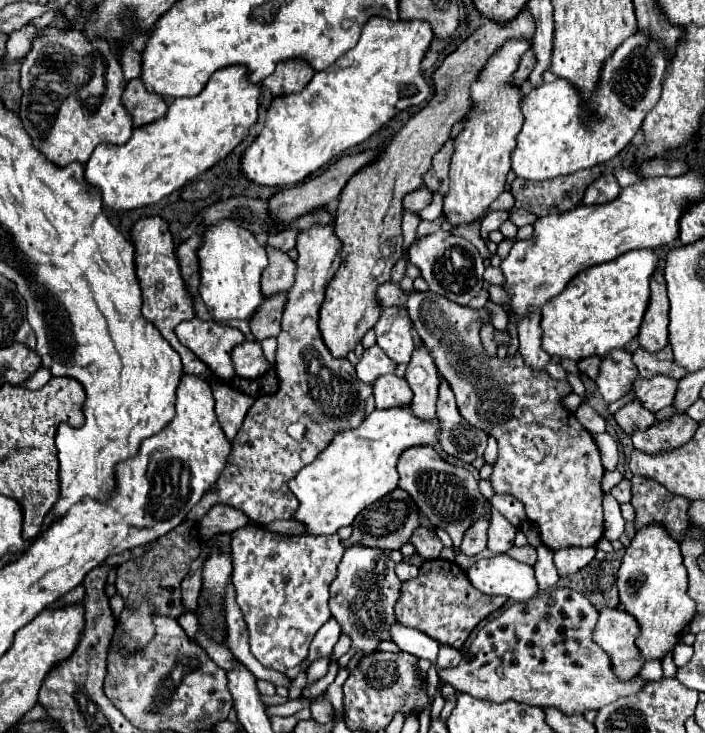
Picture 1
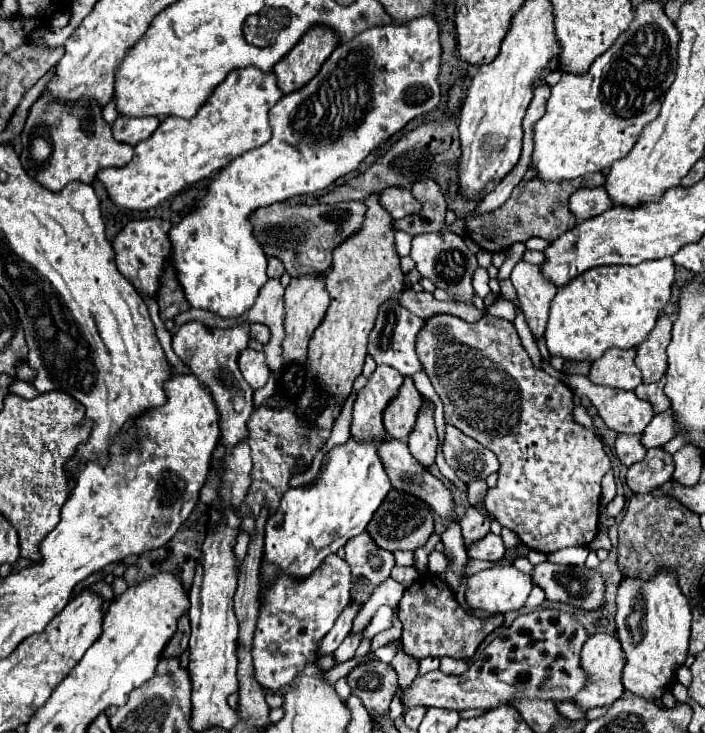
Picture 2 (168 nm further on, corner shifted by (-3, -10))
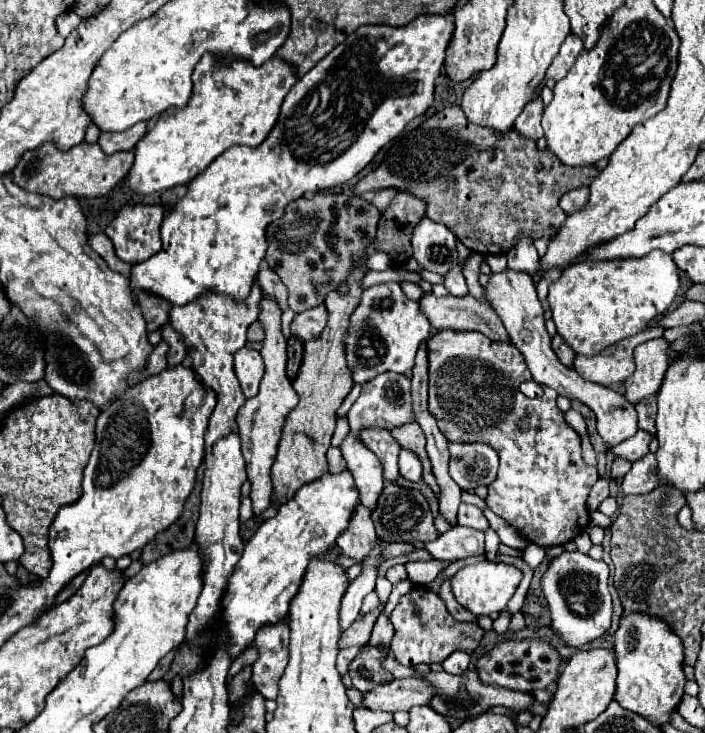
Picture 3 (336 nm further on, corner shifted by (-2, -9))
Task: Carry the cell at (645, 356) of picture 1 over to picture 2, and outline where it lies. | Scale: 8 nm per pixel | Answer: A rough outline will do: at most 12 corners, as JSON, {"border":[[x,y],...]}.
{"border":[[663,383],[639,385],[635,395],[653,405],[653,413],[663,413],[669,403]]}

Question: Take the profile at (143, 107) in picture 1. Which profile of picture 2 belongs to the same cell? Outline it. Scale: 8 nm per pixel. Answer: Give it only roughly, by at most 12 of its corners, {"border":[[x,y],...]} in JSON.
{"border":[[117,119],[111,131],[119,143],[135,147],[159,119]]}

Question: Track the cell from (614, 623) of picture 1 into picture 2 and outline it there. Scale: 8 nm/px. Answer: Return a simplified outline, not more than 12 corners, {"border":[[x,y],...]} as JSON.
{"border":[[589,637],[581,649],[587,685],[575,695],[581,711],[623,695],[619,639]]}

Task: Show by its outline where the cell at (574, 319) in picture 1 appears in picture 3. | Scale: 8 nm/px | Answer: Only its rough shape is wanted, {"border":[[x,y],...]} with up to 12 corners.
{"border":[[672,256],[570,264],[548,304],[580,356],[646,330]]}

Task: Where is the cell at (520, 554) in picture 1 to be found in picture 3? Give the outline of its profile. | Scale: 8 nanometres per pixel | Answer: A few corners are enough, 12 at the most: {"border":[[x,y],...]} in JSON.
{"border":[[554,558],[540,580],[568,646],[612,622],[608,564]]}

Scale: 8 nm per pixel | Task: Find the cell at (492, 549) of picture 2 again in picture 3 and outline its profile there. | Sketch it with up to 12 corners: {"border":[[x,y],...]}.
{"border":[[454,526],[426,550],[444,562],[484,554],[484,532]]}

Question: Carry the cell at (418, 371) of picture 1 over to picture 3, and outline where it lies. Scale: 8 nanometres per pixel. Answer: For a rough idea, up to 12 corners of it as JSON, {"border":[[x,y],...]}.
{"border":[[400,450],[400,472],[406,480],[422,478],[422,462]]}

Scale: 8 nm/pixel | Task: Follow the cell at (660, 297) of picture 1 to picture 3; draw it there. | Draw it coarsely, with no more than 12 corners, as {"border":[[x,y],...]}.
{"border":[[648,340],[634,350],[636,372],[626,398],[658,392],[668,370],[670,342]]}

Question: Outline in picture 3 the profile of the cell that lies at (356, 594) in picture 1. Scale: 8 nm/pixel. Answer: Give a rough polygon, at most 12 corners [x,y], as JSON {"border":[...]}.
{"border":[[358,506],[336,540],[344,556],[362,562],[378,538],[370,510]]}

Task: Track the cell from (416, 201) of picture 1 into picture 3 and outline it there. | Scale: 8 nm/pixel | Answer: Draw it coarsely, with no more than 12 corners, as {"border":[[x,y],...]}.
{"border":[[386,188],[366,192],[362,198],[386,210],[394,200],[398,190]]}

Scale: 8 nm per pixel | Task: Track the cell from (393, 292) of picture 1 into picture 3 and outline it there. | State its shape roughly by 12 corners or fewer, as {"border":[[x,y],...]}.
{"border":[[472,296],[418,304],[438,330],[478,330],[508,340],[498,314]]}

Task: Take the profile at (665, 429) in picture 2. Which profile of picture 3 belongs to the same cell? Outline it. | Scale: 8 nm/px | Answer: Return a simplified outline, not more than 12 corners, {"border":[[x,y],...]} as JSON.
{"border":[[638,430],[614,446],[616,456],[636,462],[648,454],[652,436]]}

